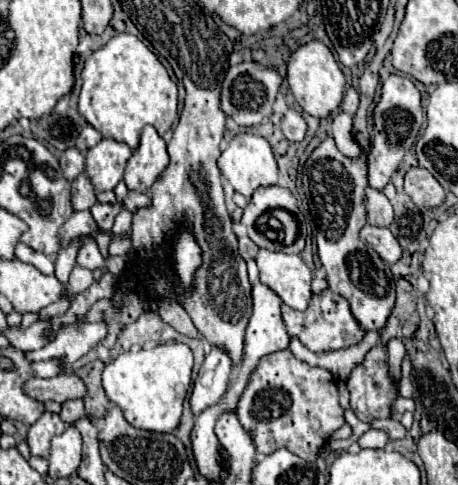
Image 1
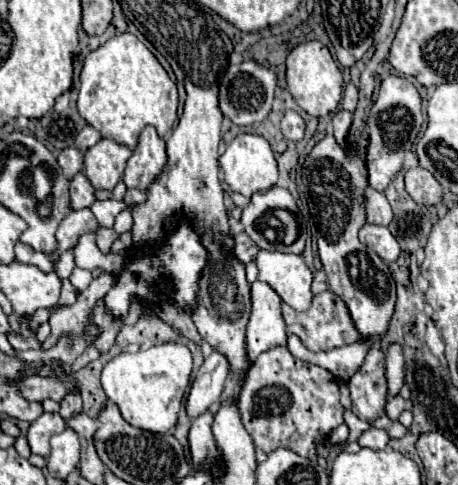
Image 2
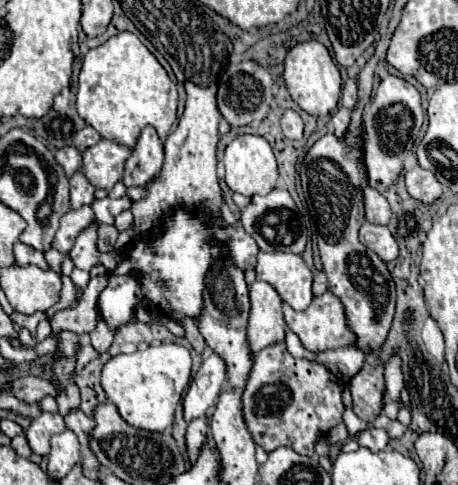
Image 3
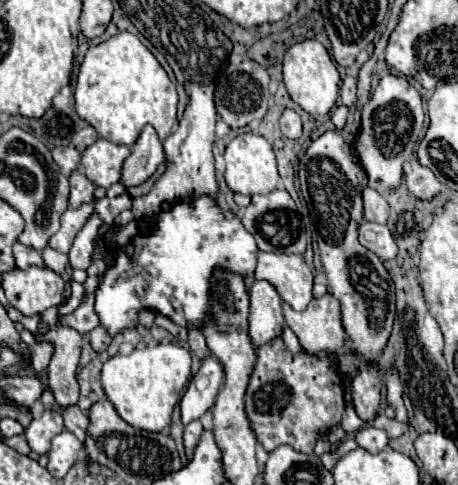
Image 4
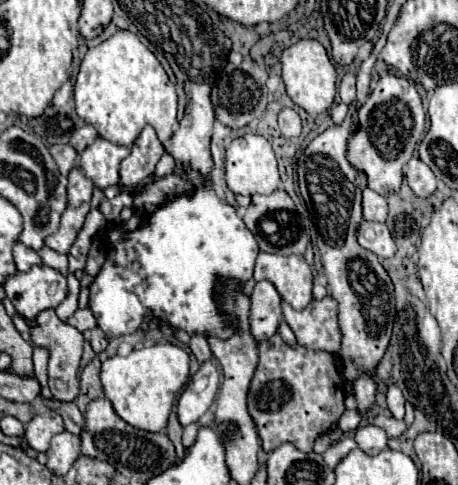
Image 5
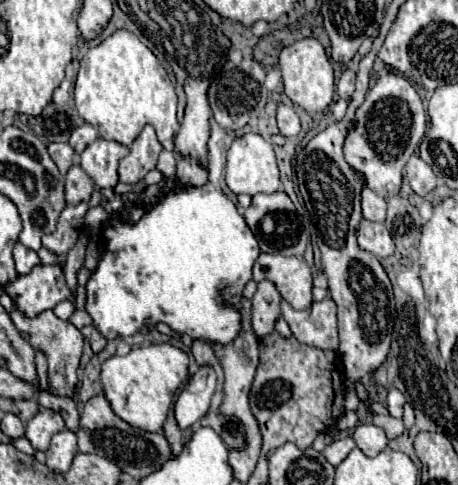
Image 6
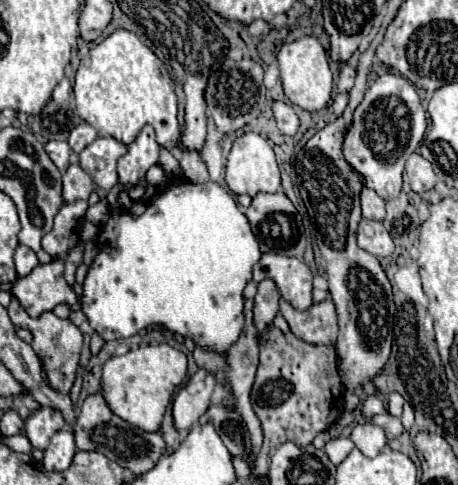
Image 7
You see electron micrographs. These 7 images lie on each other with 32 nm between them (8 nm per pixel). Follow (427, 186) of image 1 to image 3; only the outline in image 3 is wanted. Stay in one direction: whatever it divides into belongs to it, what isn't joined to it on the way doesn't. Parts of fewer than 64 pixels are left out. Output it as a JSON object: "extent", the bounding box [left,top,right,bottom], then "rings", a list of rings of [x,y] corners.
{"extent":[406,166,442,204],"rings":[[[420,166],[406,172],[406,188],[412,198],[426,204],[434,202],[442,194],[442,184],[436,180],[436,176]]]}

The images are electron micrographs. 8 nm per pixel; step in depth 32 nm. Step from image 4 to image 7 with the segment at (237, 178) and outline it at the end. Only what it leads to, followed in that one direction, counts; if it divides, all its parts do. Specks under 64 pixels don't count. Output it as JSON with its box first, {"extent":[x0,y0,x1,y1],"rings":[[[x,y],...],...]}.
{"extent":[226,132,280,198],"rings":[[[248,132],[234,142],[226,164],[226,184],[234,194],[248,194],[250,198],[254,198],[258,192],[280,190],[280,170],[274,158],[274,150],[260,134]]]}

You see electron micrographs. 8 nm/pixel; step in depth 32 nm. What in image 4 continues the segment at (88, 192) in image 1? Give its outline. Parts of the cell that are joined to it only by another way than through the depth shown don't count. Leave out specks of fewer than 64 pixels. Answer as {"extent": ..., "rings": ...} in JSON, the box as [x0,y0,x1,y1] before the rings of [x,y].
{"extent":[70,170,94,208],"rings":[[[74,170],[70,174],[70,208],[78,208],[84,202],[92,202],[94,184],[80,172]]]}

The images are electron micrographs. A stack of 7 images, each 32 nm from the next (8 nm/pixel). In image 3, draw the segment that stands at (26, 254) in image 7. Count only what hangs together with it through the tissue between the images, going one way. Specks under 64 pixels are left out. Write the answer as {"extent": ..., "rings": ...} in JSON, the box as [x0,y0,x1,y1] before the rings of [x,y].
{"extent":[14,242,48,268],"rings":[[[22,242],[14,244],[14,256],[16,256],[16,264],[18,266],[34,264],[38,268],[48,268],[48,264],[44,260],[44,254],[34,250],[34,248],[30,248],[30,246],[26,246],[26,244],[22,244]]]}

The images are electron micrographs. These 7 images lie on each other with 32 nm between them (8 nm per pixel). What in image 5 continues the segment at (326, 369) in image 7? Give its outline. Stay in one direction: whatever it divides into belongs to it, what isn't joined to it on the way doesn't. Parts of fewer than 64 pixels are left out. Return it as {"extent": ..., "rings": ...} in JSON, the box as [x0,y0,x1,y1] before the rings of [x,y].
{"extent":[248,334,344,452],"rings":[[[274,334],[258,344],[260,362],[248,392],[248,410],[256,420],[262,450],[270,452],[280,444],[294,444],[302,452],[310,452],[316,436],[336,426],[344,412],[342,376],[336,368],[336,358],[330,352],[312,350],[306,346],[290,346],[280,334]]]}

